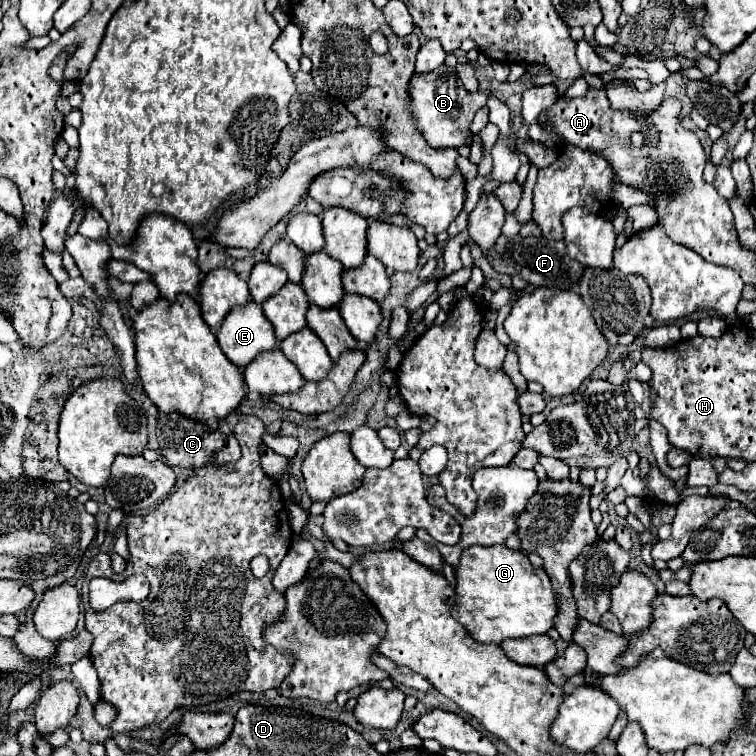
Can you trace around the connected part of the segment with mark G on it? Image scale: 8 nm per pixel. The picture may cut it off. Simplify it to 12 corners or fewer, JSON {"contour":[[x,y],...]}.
{"contour":[[472,546],[454,618],[478,642],[548,634],[558,592],[520,550]]}

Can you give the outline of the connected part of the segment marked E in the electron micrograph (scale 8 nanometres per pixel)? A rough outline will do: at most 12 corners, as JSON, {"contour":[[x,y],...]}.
{"contour":[[260,304],[234,308],[220,326],[226,358],[246,368],[276,350]]}

